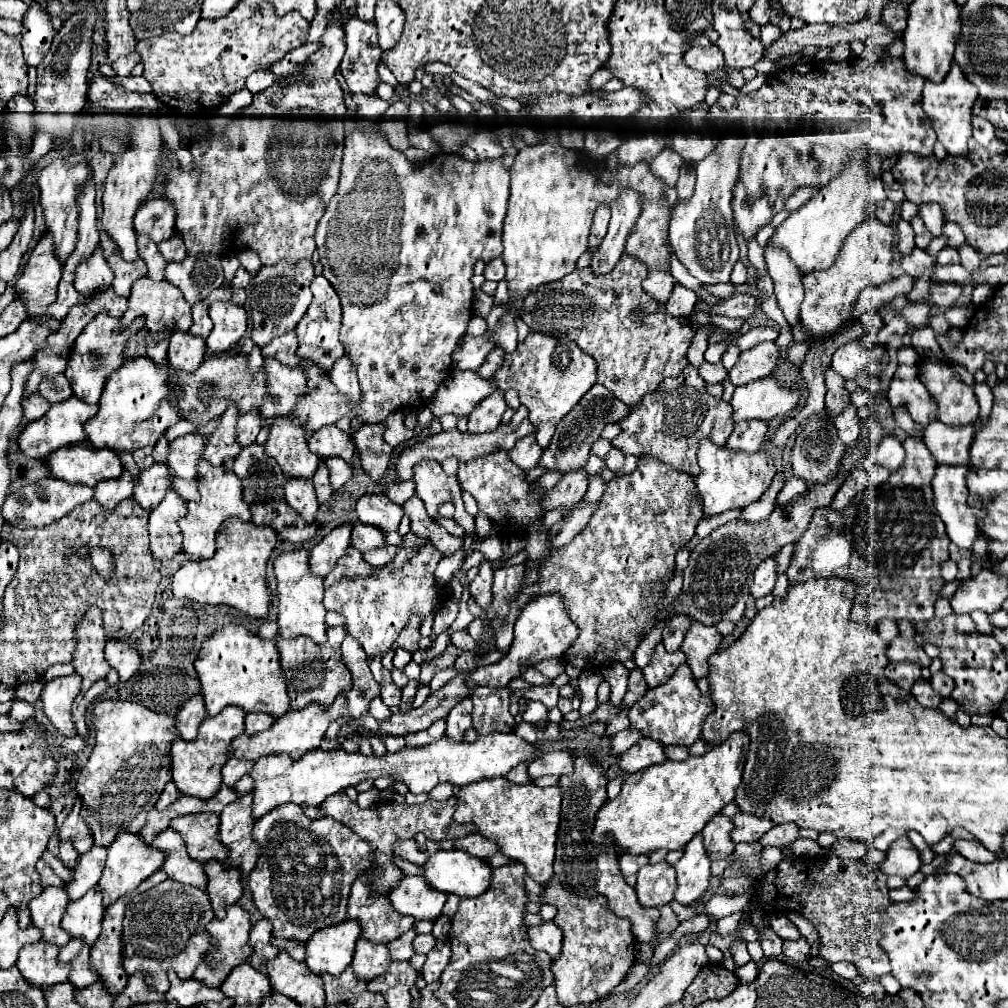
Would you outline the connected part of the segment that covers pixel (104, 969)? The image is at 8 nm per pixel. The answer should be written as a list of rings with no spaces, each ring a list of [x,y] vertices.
[[[117,900],[111,908],[105,910],[103,930],[97,942],[91,946],[91,966],[99,972],[103,984],[111,994],[123,992],[127,986],[127,972],[123,972],[123,916],[125,916],[125,902]]]

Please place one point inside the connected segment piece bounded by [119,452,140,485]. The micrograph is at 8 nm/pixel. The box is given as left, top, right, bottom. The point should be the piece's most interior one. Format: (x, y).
(127, 458)

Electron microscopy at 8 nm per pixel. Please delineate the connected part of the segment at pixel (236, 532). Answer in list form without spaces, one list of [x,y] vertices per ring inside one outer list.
[[[239,518],[227,520],[217,534],[217,552],[209,560],[185,562],[173,576],[173,594],[177,598],[195,600],[201,604],[227,604],[247,612],[249,616],[265,618],[269,614],[269,590],[265,568],[271,552],[277,546],[277,532],[271,526],[255,526]]]

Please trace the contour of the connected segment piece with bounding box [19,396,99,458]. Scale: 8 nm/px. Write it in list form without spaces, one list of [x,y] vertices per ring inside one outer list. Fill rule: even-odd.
[[[71,396],[69,400],[57,402],[49,408],[49,412],[45,416],[41,416],[39,420],[31,422],[23,434],[19,436],[19,446],[21,450],[31,456],[31,458],[47,458],[49,452],[57,452],[63,446],[69,444],[79,444],[79,442],[87,442],[87,434],[83,432],[83,426],[89,418],[93,418],[97,414],[97,404],[87,404],[85,400],[79,400],[77,396]]]

